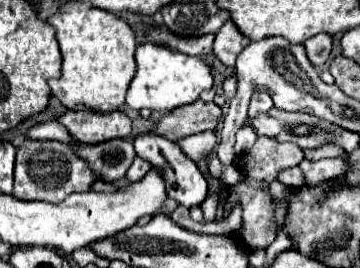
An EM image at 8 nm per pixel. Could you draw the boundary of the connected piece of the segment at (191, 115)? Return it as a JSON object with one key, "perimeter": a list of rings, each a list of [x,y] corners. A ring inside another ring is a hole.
{"perimeter":[[[196,100],[194,104],[176,108],[168,112],[164,118],[160,118],[154,132],[168,140],[180,140],[192,134],[214,130],[220,124],[220,118],[222,118],[220,106],[216,106],[214,102]]]}

